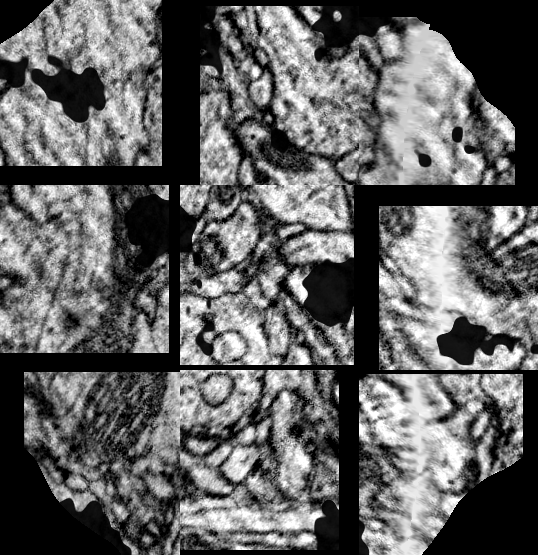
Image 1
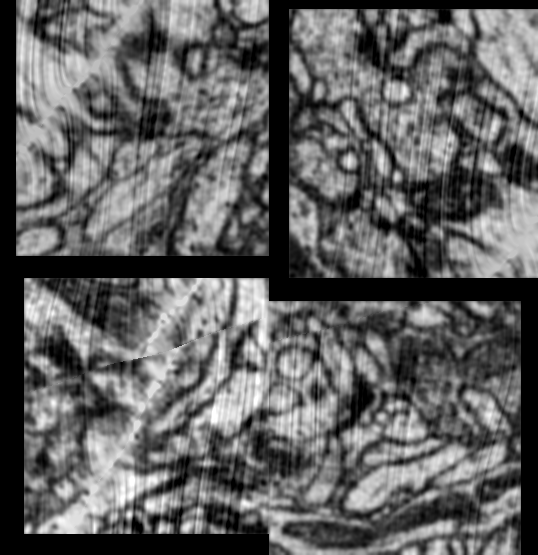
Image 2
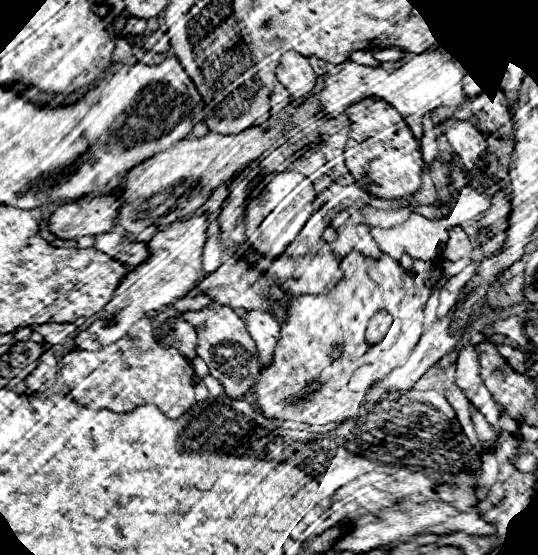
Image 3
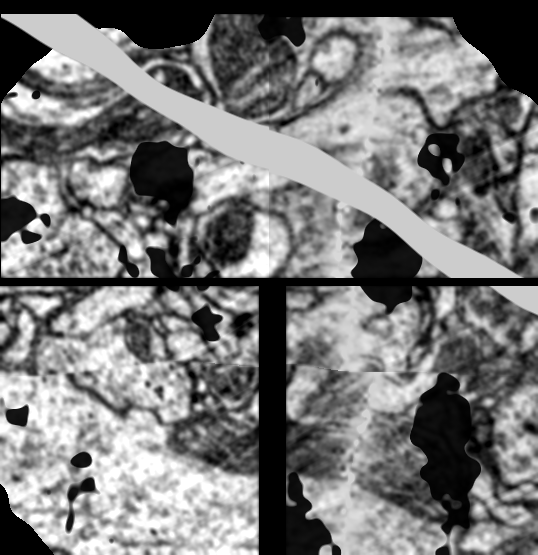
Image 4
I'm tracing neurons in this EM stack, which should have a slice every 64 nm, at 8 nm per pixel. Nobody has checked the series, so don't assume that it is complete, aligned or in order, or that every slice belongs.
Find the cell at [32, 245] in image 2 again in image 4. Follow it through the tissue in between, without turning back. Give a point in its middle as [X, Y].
[245, 246]

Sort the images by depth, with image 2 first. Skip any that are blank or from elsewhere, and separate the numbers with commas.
2, 1, 3, 4

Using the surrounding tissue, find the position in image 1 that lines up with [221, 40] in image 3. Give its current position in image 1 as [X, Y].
[536, 272]

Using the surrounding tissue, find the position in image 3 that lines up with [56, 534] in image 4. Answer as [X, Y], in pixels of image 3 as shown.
[96, 552]

